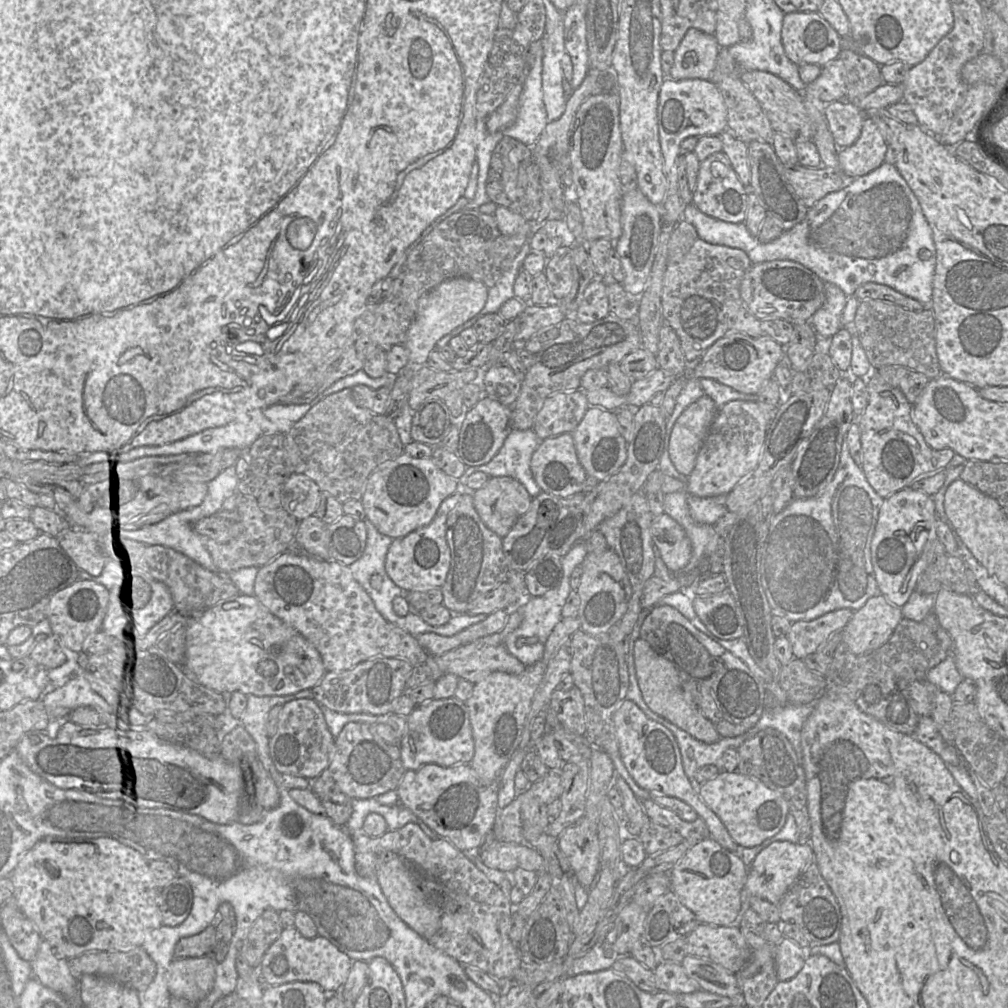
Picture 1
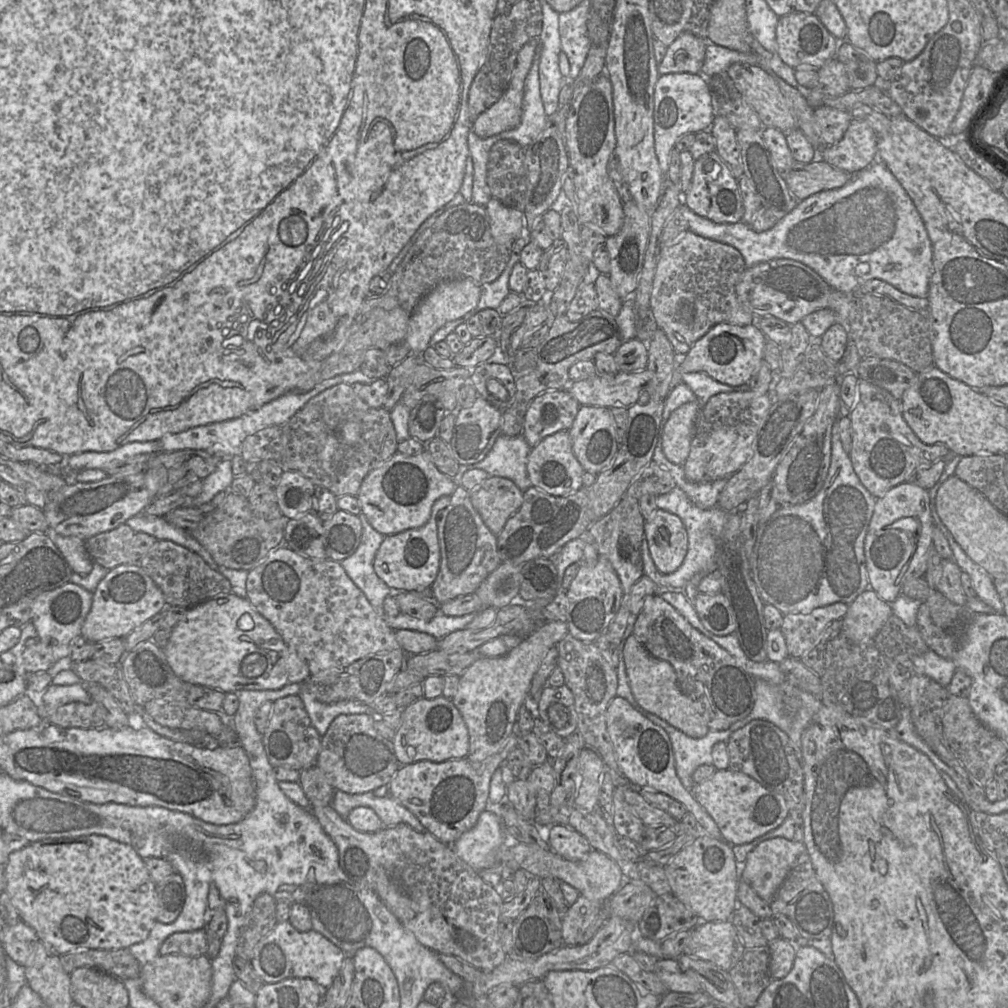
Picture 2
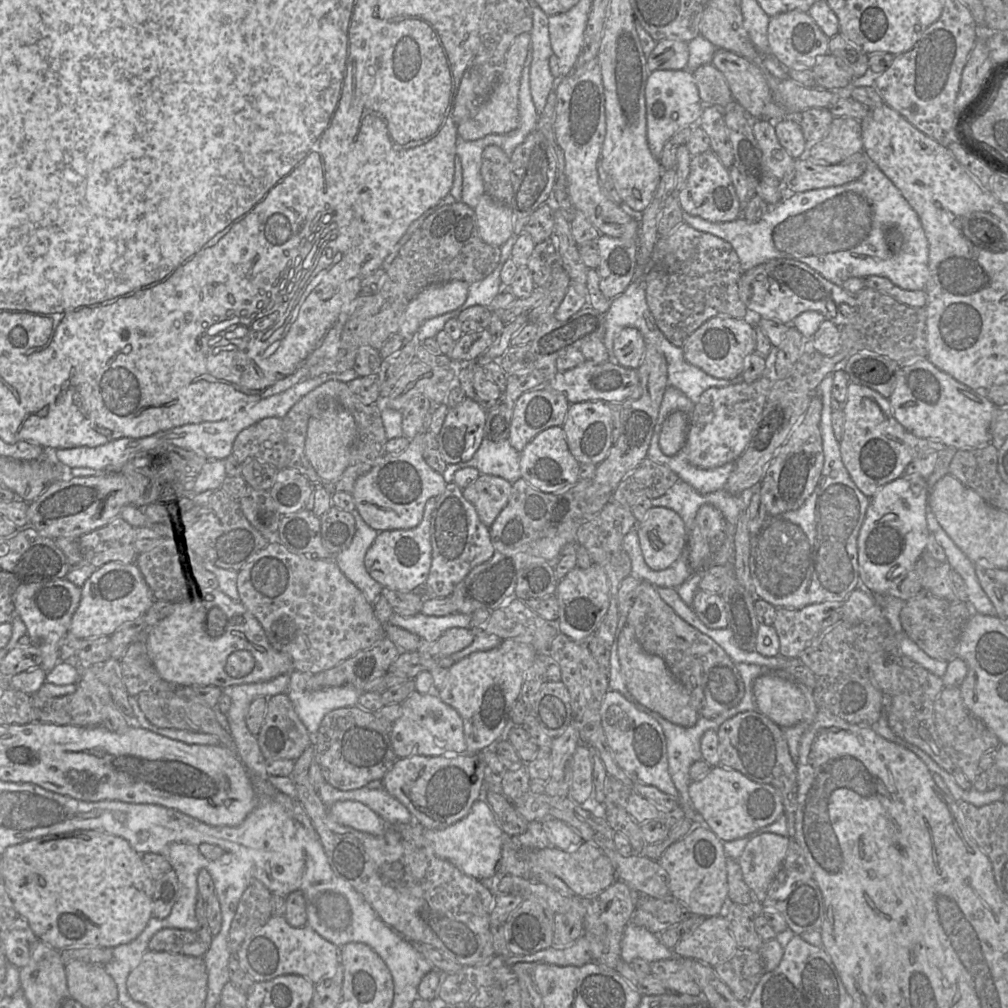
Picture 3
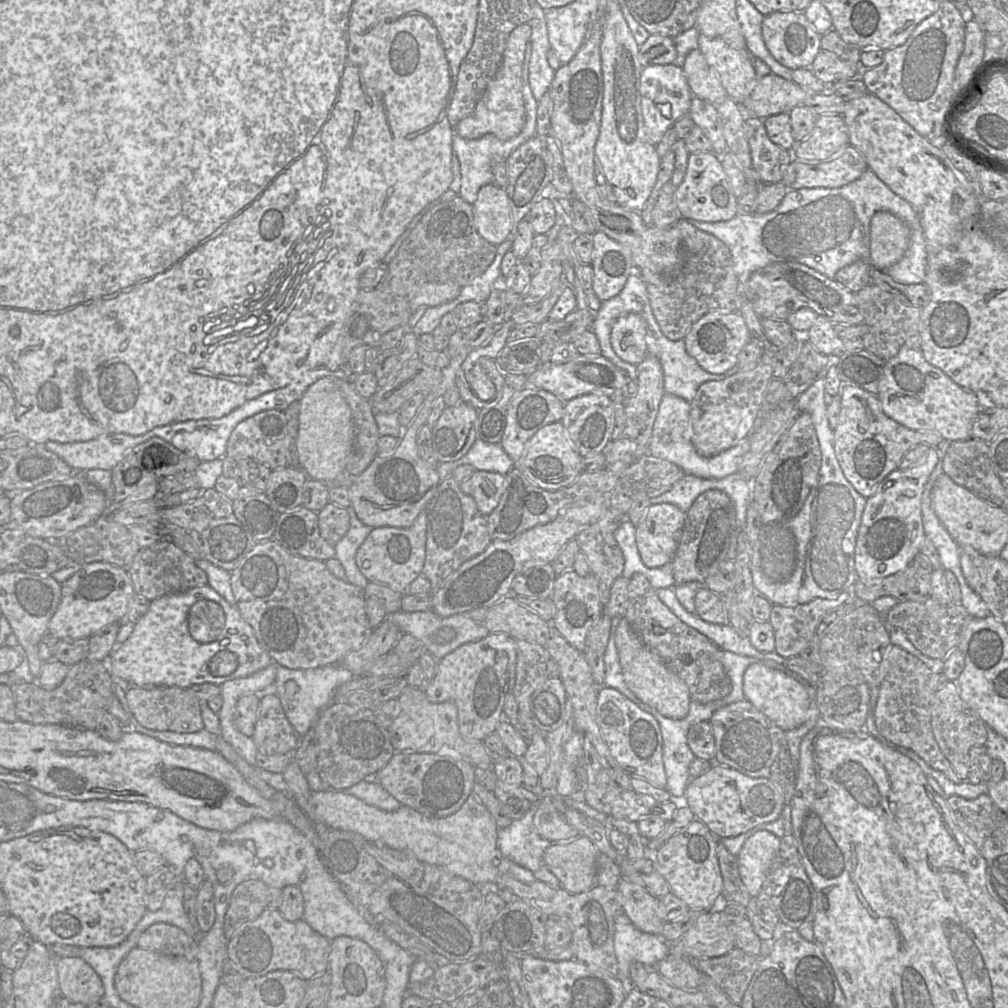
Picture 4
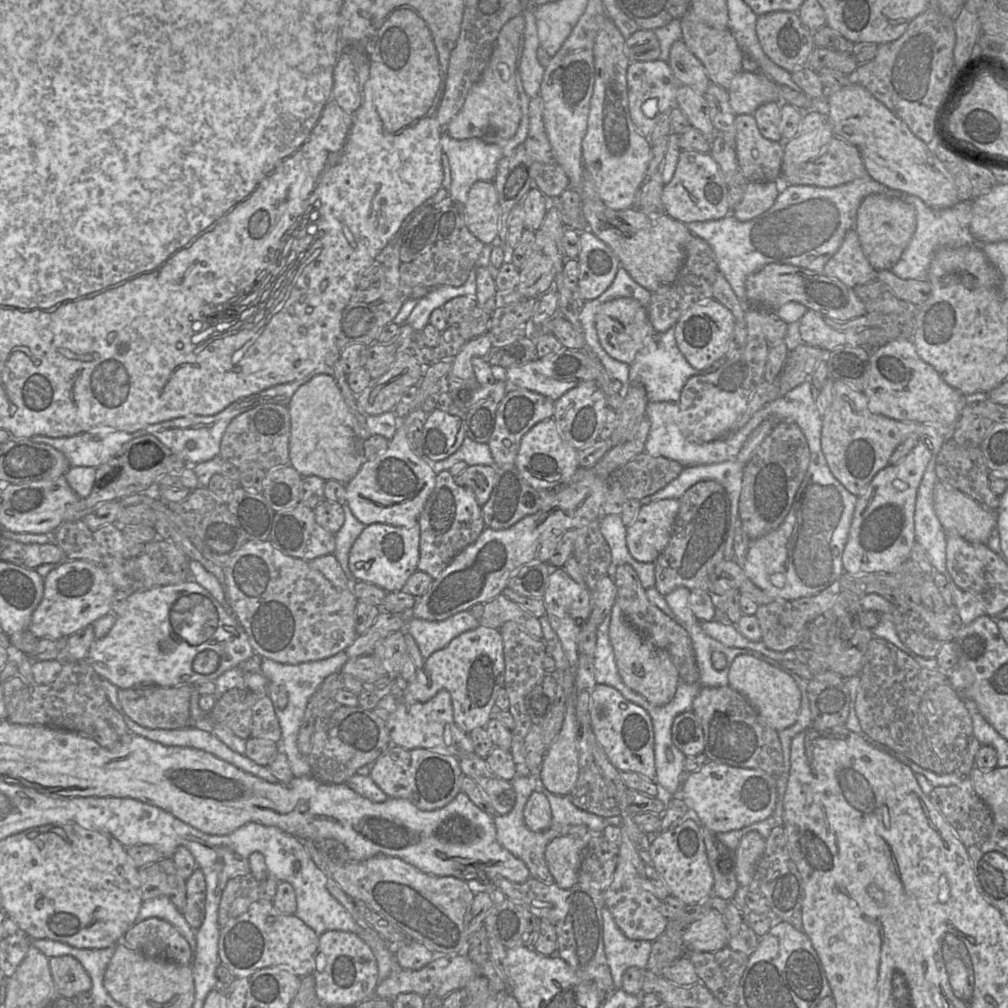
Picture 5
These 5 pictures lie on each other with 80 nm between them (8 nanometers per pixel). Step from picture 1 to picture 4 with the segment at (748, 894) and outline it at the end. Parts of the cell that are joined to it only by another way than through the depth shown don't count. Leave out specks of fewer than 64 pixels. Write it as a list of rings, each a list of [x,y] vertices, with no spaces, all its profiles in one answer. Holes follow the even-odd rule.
[[[759,830],[744,842],[736,856],[739,876],[752,898],[761,892],[779,845],[779,837],[771,832]]]

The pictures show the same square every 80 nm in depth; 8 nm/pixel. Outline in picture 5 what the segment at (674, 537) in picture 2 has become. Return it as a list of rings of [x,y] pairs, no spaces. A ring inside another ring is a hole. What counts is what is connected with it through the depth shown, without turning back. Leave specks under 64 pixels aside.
[[[662,499],[640,507],[634,521],[627,526],[626,542],[629,552],[640,562],[655,562],[667,546],[679,510],[679,500]]]

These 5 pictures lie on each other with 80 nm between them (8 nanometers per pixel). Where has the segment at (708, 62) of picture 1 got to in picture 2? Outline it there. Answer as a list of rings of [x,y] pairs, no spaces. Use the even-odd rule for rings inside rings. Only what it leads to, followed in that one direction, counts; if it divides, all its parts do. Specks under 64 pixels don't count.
[[[690,32],[682,33],[668,47],[658,64],[660,75],[670,73],[700,74],[705,59],[707,40]]]

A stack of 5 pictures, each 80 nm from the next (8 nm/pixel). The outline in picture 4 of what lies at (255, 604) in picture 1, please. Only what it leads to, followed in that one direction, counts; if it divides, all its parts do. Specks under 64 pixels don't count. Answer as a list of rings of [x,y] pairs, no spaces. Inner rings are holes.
[[[209,585],[192,588],[185,592],[168,594],[152,600],[147,612],[137,619],[133,624],[131,635],[121,644],[117,644],[110,655],[102,661],[106,669],[116,682],[122,682],[126,686],[134,687],[178,687],[190,688],[193,685],[211,683],[220,686],[229,680],[244,678],[250,676],[266,667],[275,663],[267,652],[263,650],[257,641],[253,628],[243,619],[238,608],[228,603],[220,594],[218,594]]]

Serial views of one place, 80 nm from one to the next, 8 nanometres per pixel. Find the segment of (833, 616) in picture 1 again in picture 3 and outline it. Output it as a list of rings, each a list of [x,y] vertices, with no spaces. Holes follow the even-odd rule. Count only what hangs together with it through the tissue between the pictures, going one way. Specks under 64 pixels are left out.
[[[830,601],[810,604],[800,609],[777,608],[772,626],[779,637],[779,654],[798,658],[811,645],[822,622],[842,605],[841,601]]]

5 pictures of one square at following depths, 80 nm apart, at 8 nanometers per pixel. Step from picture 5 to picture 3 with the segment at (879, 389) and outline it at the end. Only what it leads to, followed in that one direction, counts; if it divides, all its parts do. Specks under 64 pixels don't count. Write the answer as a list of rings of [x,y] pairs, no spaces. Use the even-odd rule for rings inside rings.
[[[927,358],[898,369],[888,401],[895,419],[919,438],[936,440],[957,450],[975,449],[992,443],[989,427],[996,406],[988,397],[939,370]]]

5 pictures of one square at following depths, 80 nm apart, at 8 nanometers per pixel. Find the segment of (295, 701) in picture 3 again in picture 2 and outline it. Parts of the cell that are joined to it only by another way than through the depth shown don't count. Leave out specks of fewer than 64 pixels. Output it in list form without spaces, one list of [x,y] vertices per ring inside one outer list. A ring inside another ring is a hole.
[[[306,682],[301,684],[303,688],[297,696],[301,698],[313,727],[321,736],[325,734],[331,722],[341,714],[371,714],[377,717],[370,706],[360,701],[345,700],[332,704],[323,703],[314,698],[305,684]]]

